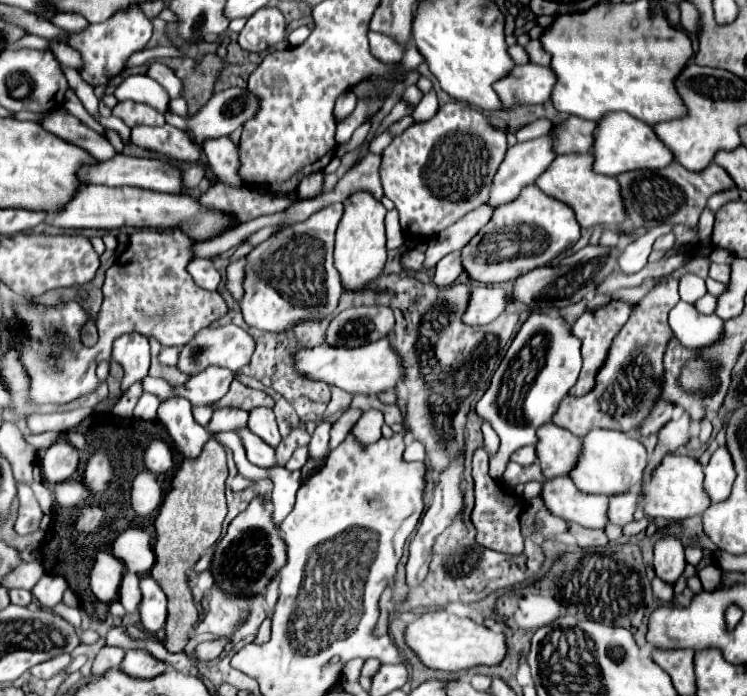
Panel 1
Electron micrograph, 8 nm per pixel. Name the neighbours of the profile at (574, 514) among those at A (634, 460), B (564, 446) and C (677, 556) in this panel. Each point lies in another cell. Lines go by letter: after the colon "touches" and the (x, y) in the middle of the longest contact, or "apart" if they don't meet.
A: touches (583, 491)
B: touches (556, 476)
C: apart

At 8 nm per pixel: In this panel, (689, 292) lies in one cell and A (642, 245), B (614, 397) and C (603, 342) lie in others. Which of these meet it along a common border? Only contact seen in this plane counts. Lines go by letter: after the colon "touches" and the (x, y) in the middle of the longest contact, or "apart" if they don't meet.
A: apart
B: touches (678, 289)
C: apart

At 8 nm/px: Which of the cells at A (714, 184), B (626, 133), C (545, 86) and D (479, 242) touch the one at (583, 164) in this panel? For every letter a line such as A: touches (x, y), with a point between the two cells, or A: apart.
A: touches (622, 198)
B: touches (597, 171)
C: apart
D: touches (562, 203)

